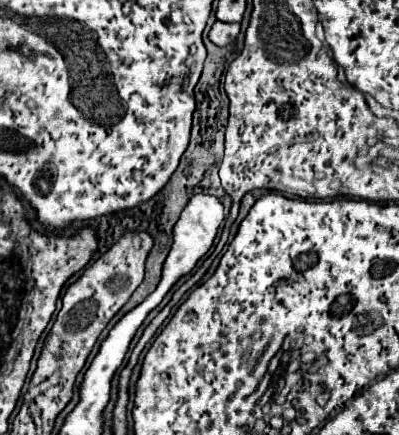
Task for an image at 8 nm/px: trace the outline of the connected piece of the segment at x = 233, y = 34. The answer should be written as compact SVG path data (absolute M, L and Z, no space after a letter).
M215 22L211 32L209 32L209 40L215 44L215 46L229 46L231 42L237 40L239 36L239 24L225 24L225 22Z

